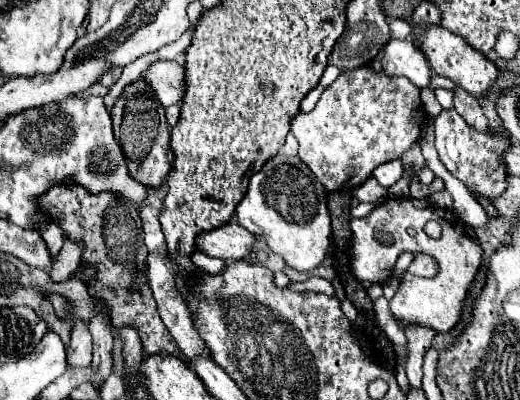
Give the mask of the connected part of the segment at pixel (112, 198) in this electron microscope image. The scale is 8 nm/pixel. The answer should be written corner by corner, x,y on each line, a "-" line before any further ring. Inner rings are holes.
73,182
51,188
45,196
39,198
39,208
41,212
51,214
53,222
57,222
63,228
65,236
69,236
71,240
85,242
83,260
97,266
97,278
89,284
89,290
91,290
91,296
107,300
107,304
111,306
113,326
135,328
141,336
141,342
147,354
177,356
191,368
191,362
181,354
173,336
165,328
157,312
157,304
151,294
151,288
141,276
141,268
145,266
149,252
143,244
139,212
129,202
123,202
117,194
111,194
111,192
89,194
83,186
77,186
-
137,276
141,276
139,292
129,292
129,286

